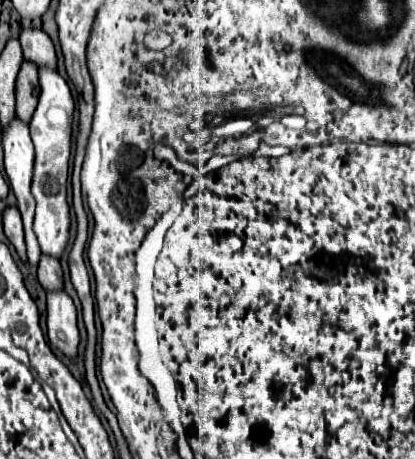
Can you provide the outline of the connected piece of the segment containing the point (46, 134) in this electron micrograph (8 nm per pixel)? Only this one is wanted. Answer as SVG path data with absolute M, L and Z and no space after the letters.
M50 67L38 69L40 97L38 107L30 121L30 135L36 149L34 175L32 175L32 195L36 199L34 233L42 251L52 257L60 257L70 231L70 209L66 203L66 183L68 183L68 159L70 159L70 137L72 137L72 113L74 101L68 83Z

